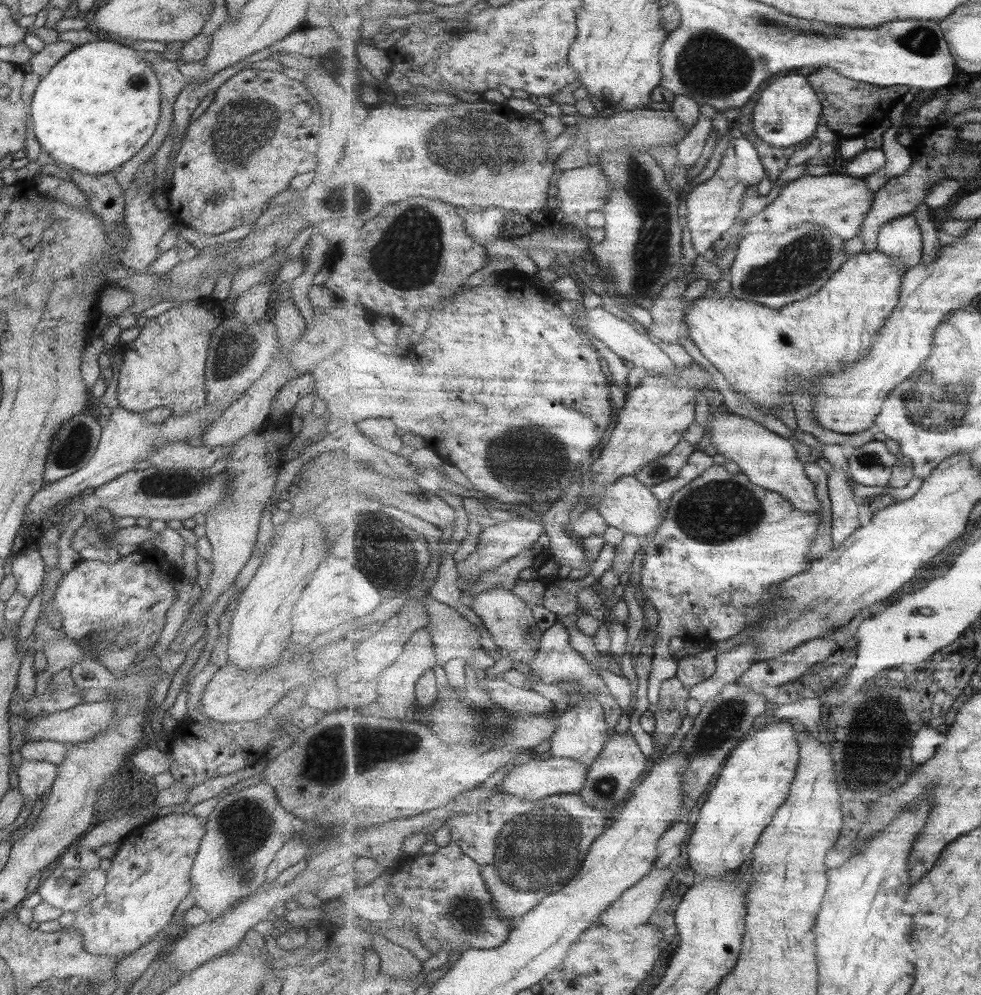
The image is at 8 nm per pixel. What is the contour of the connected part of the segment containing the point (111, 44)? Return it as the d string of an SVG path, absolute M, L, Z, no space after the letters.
M98 40L75 46L41 78L31 104L30 126L42 152L56 164L90 174L114 173L155 134L161 101L158 78L142 53L118 41Z

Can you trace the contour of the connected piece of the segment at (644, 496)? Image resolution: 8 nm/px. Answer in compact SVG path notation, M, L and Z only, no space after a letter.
M623 476L616 483L611 484L602 498L595 504L610 526L622 530L624 533L639 534L641 537L658 532L665 523L662 515L661 500L654 494L653 487L644 484L637 476Z

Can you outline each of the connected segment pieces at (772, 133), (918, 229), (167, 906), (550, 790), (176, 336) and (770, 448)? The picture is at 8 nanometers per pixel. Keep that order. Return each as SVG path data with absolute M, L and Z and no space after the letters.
M791 74L773 82L762 92L753 114L754 131L764 142L774 147L797 146L824 122L824 106L816 88L812 86L809 76Z
M912 214L891 220L882 228L879 250L910 266L923 263L925 236L919 218Z
M192 810L180 814L171 813L146 823L142 829L136 830L121 842L111 858L104 890L92 902L74 912L76 918L72 927L81 930L84 948L89 953L115 956L122 960L170 923L178 904L193 892L190 870L202 838L206 835L205 821L194 815Z
M552 757L551 759L533 759L522 766L517 766L510 776L504 774L501 784L502 792L510 793L523 799L542 800L549 796L561 794L581 794L589 782L589 770L586 763L566 757Z
M212 296L181 302L179 306L147 319L139 336L123 346L117 385L119 406L134 413L168 407L176 416L197 411L207 402L205 364L209 342L213 330L225 319L221 302Z
M719 407L714 413L711 413L710 409L709 412L706 428L711 430L712 443L716 444L720 454L740 465L742 471L746 471L754 483L782 493L803 511L819 513L822 504L816 494L816 484L806 474L806 462L801 459L800 452L792 444L792 440L728 409L724 411Z

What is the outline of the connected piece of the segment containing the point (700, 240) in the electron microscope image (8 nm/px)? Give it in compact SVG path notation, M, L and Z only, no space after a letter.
M744 137L733 139L715 175L697 185L688 196L688 224L698 254L706 254L730 228L737 225L736 220L744 210L748 188L760 186L766 178L768 172L754 142Z

